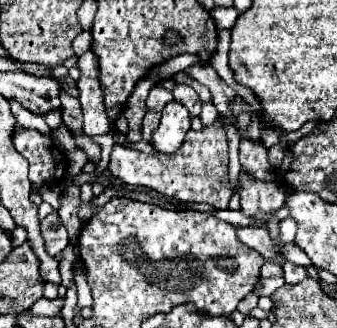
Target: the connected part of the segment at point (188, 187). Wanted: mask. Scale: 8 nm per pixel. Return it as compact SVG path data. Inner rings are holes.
M220 121L202 131L188 131L182 147L168 155L146 155L124 145L114 145L108 169L126 185L148 187L182 203L208 203L216 209L226 209L230 195L236 191L228 181L228 141Z

